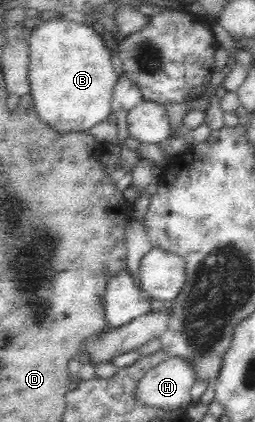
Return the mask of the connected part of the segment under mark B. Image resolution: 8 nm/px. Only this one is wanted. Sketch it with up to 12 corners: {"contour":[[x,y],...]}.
{"contour":[[57,17],[29,40],[40,120],[88,133],[117,75],[97,27]]}

